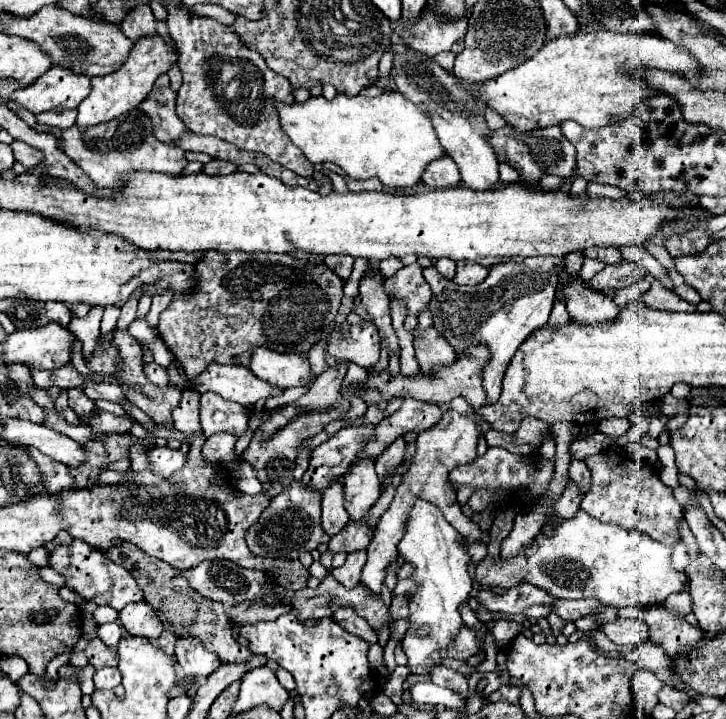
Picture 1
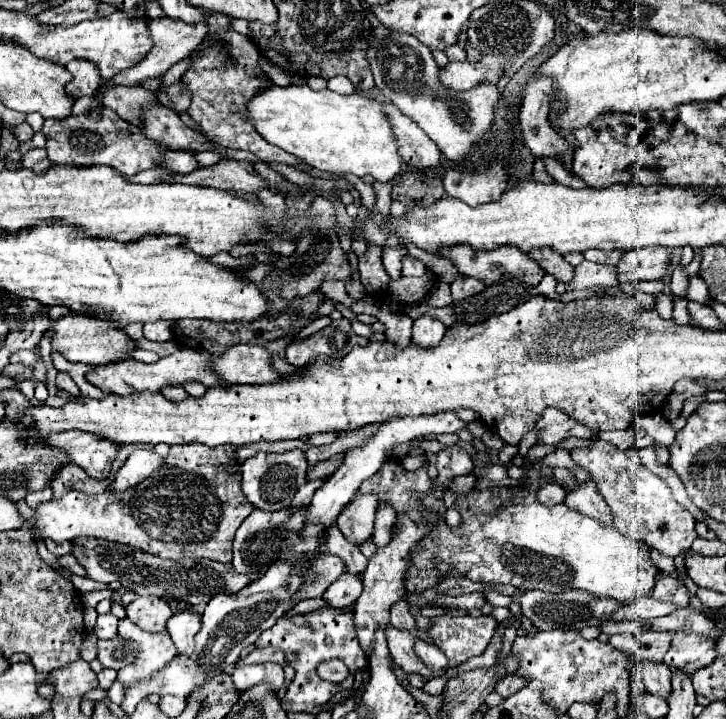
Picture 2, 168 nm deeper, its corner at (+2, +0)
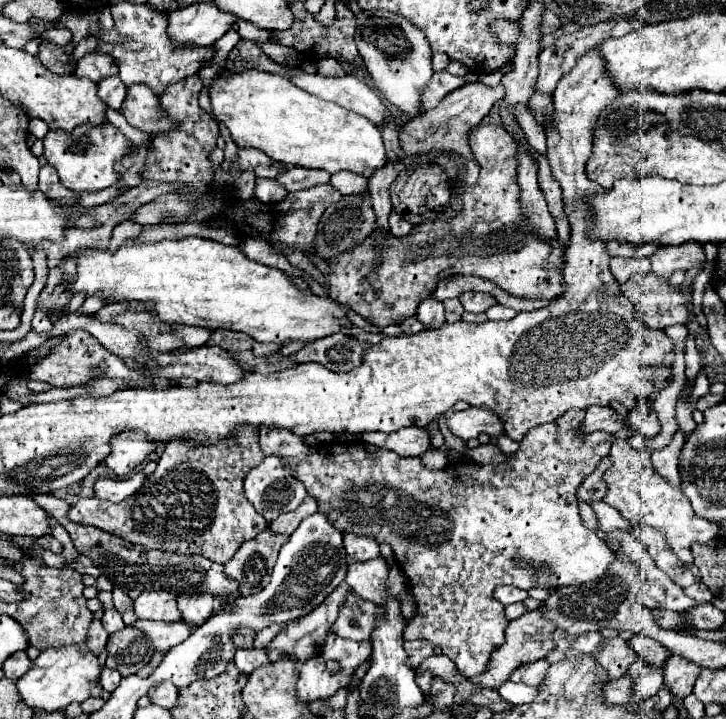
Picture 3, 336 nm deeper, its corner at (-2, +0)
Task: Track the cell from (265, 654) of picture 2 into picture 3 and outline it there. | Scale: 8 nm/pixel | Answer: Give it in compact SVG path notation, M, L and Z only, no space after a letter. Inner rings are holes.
M340 585L322 605L318 605L310 615L296 619L286 629L282 629L272 643L266 647L278 649L284 655L294 655L300 663L310 659L310 655L318 655L322 649L322 643L326 639L326 631L338 617L338 609L342 601L348 597L350 587Z

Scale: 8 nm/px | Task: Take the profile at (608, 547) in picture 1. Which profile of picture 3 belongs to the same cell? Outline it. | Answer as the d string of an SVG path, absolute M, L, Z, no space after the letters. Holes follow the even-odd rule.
M584 409L568 411L562 417L558 417L554 423L546 423L546 425L540 425L536 429L530 429L524 435L524 439L520 441L518 451L498 465L478 465L478 463L472 463L468 459L460 459L454 465L450 461L444 469L434 471L434 469L428 469L420 457L398 457L394 451L372 447L368 443L318 443L316 447L310 447L304 443L302 437L294 435L292 431L270 431L270 427L262 427L260 447L262 447L264 455L278 455L282 459L282 463L286 463L286 467L290 467L292 475L304 483L308 495L312 495L318 501L318 511L326 511L330 523L334 523L334 527L338 527L338 531L342 531L344 535L346 533L370 535L378 543L388 543L392 547L394 559L396 559L398 567L402 567L402 571L406 571L406 575L410 579L410 591L416 599L416 615L408 621L406 631L404 631L404 639L430 641L434 645L436 655L446 655L448 659L452 659L456 663L458 671L464 677L474 677L474 675L480 675L486 671L486 665L492 657L492 651L496 651L506 641L504 631L506 631L510 621L505 616L504 605L492 597L494 587L514 585L514 587L522 587L522 589L532 589L532 587L556 589L556 587L564 587L564 585L584 585L584 583L590 583L590 581L604 577L604 573L608 571L608 565L616 559L616 555L608 549L606 541L602 541L594 531L590 531L582 525L582 519L578 513L576 491L580 483L598 467L600 457L603 459L609 455L612 439L614 439L612 435L606 435L606 433L590 433L590 435L586 435L586 439L580 439L576 435L576 427L578 427L578 423L582 423L584 413L586 413Z

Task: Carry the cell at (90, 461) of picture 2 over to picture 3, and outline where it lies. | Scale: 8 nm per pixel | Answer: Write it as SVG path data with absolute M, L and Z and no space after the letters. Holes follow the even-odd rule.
M124 431L116 435L112 441L112 453L104 459L118 477L128 475L136 465L144 463L146 457L162 447L162 443L154 443L142 435L142 431Z

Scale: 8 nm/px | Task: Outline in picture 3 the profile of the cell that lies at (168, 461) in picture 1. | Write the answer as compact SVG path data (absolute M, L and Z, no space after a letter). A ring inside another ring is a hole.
M134 473L128 479L106 479L106 475L98 477L98 481L94 483L94 497L102 499L102 501L112 501L112 503L120 503L124 499L128 499L132 493L136 493L144 483L144 473Z

